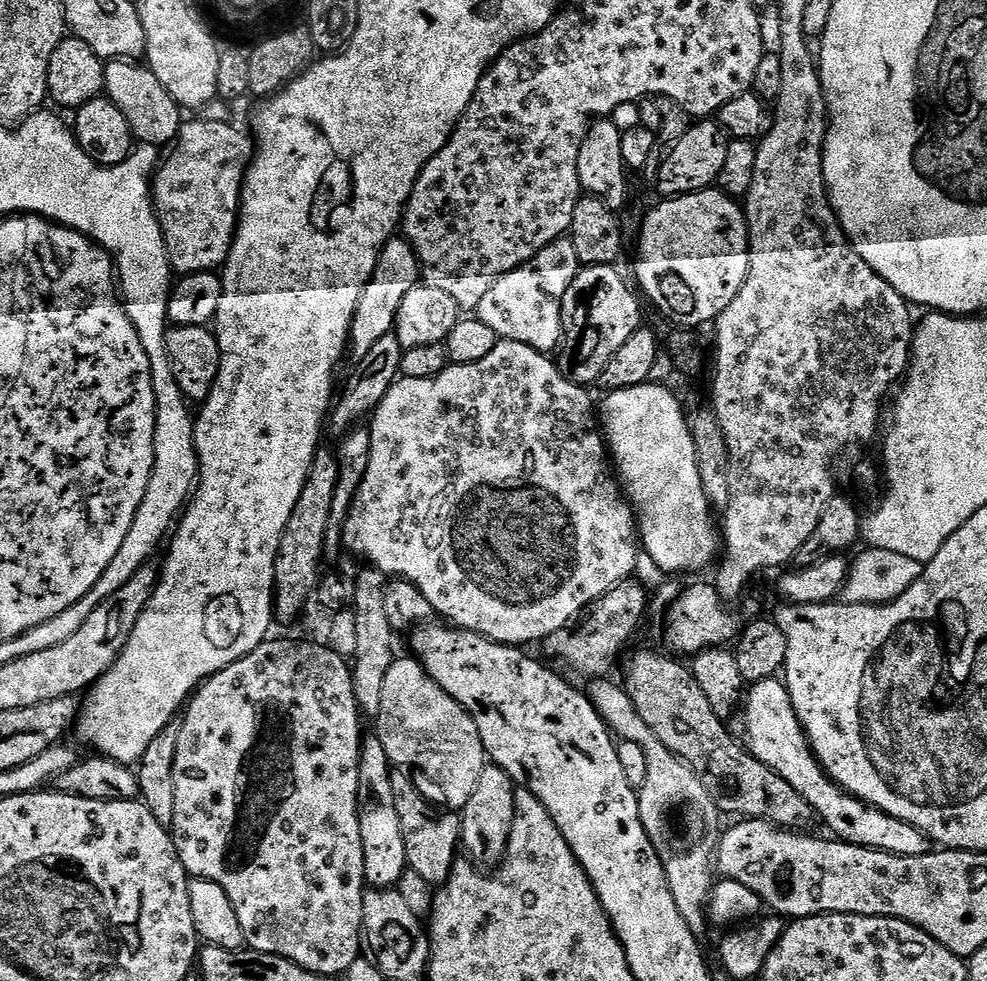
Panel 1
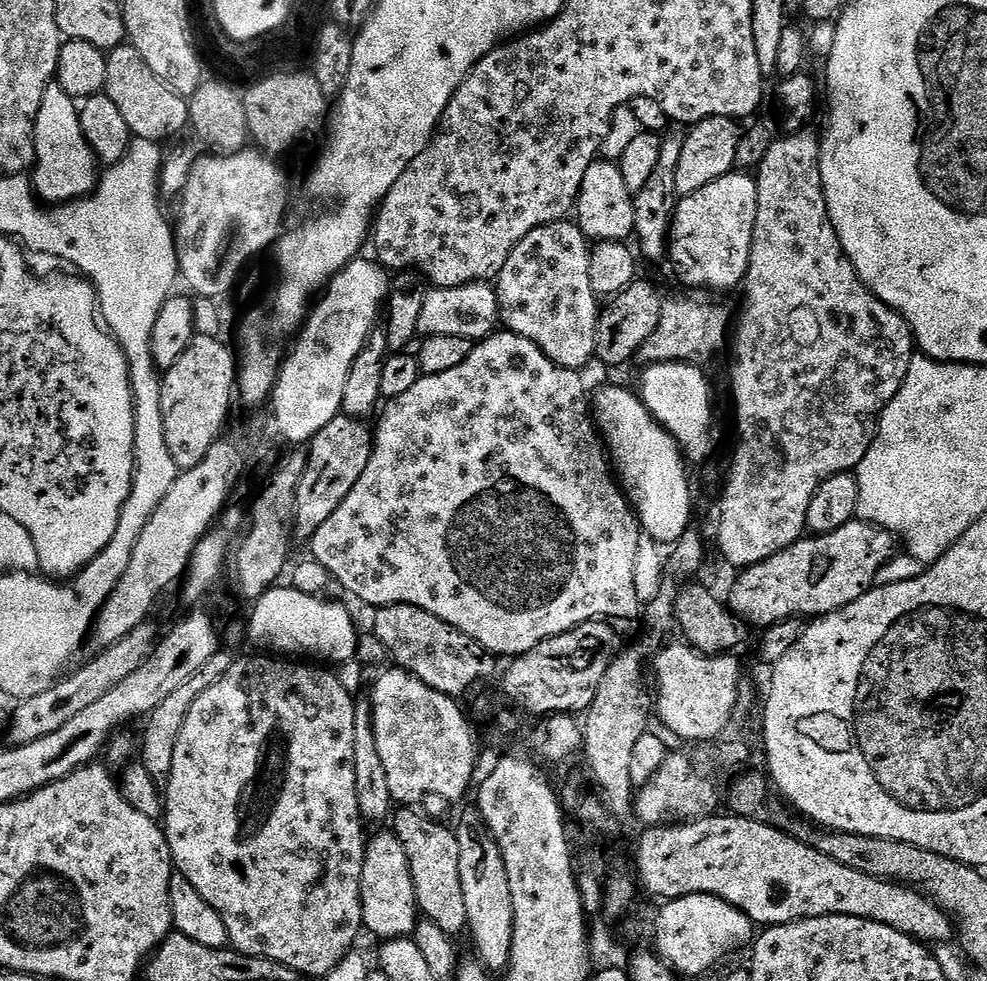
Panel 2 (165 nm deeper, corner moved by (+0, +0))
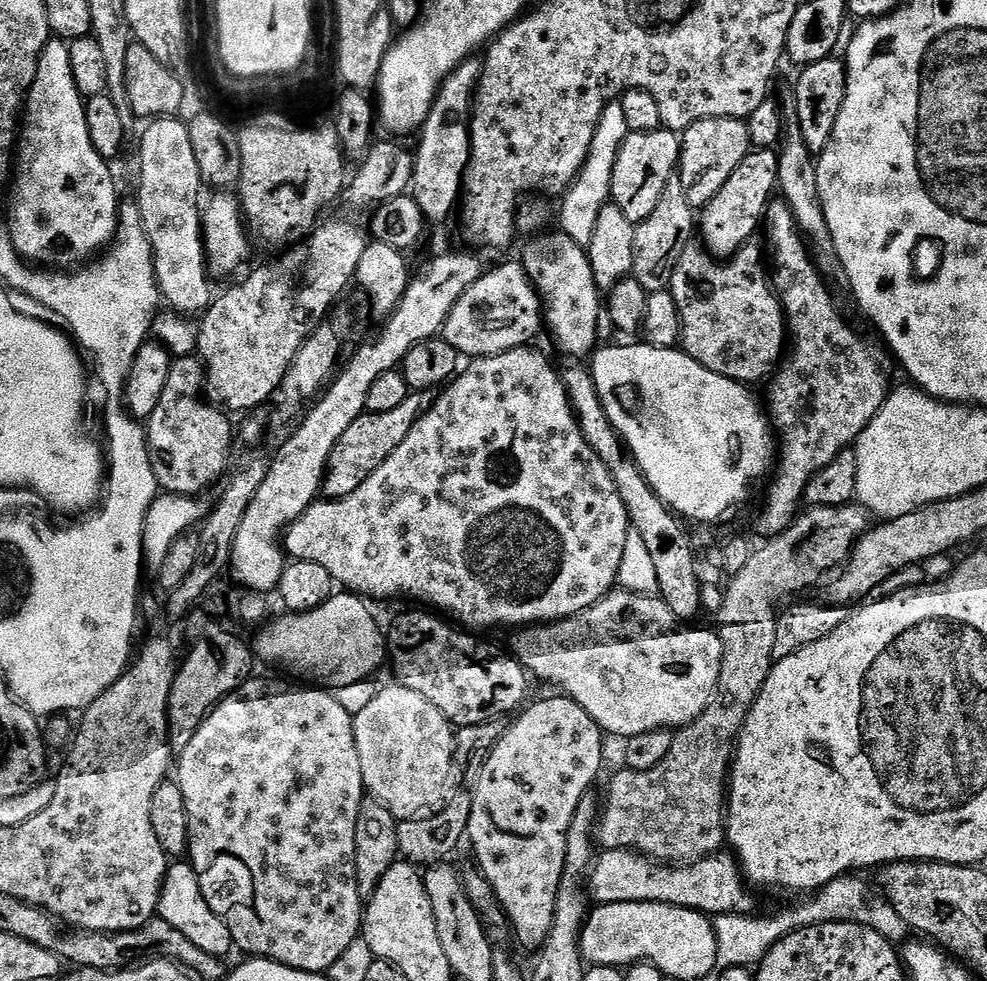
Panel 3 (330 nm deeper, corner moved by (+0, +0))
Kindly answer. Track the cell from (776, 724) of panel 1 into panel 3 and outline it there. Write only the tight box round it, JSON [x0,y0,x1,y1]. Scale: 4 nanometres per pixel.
[511,590,722,738]

